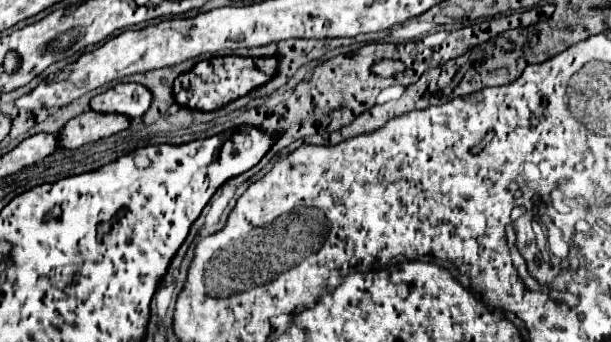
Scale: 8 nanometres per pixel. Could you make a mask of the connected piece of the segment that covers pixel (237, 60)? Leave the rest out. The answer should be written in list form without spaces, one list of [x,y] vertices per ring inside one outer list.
[[[236,55],[212,57],[212,59],[196,63],[194,69],[182,73],[182,77],[178,77],[174,81],[174,85],[172,85],[174,99],[180,105],[190,107],[194,111],[214,111],[214,109],[220,109],[220,107],[228,105],[230,101],[250,93],[254,87],[260,87],[266,81],[270,81],[276,75],[276,67],[278,67],[276,57],[258,57],[258,59],[236,57]]]

